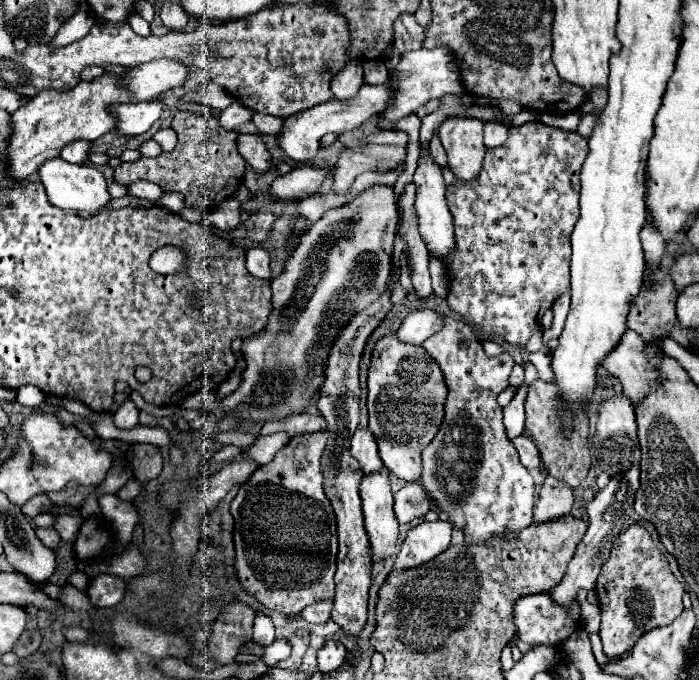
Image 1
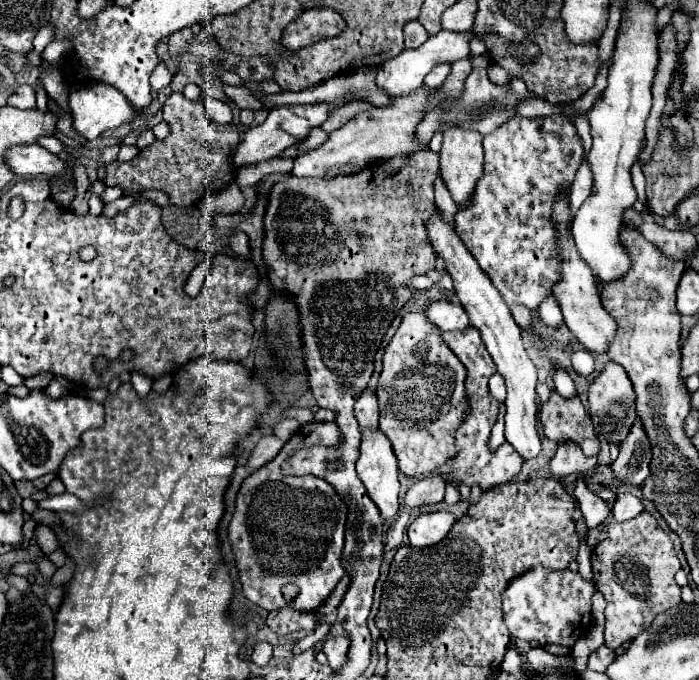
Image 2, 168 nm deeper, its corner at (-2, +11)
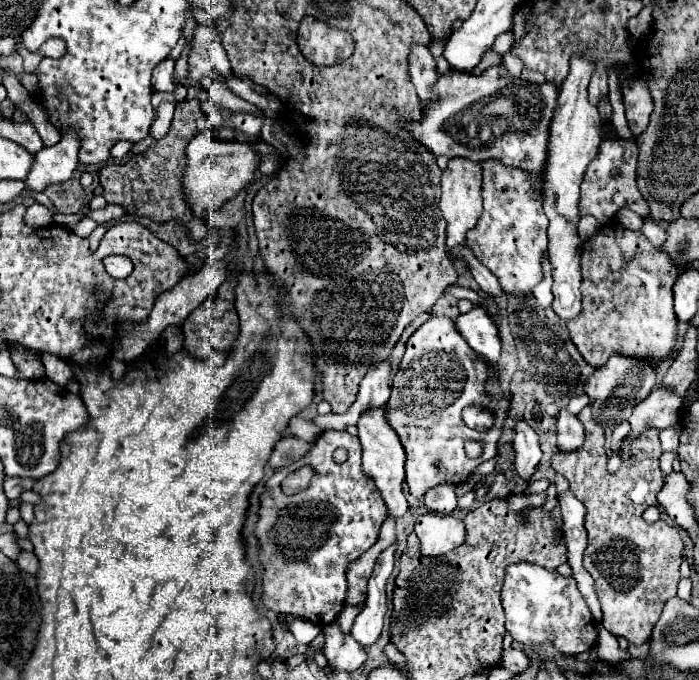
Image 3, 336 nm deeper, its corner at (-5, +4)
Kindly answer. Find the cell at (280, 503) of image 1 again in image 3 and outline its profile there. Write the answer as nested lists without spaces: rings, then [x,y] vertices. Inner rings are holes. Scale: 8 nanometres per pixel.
[[[339,430],[323,432],[301,460],[275,470],[261,494],[259,520],[255,524],[259,564],[263,566],[261,604],[271,612],[305,618],[321,628],[331,624],[343,610],[347,566],[375,544],[385,518],[383,498],[375,492],[375,486],[361,468],[361,444],[357,436]],[[337,448],[347,450],[343,464],[333,460]],[[305,464],[317,468],[315,482],[295,496],[283,494],[279,486],[283,478],[293,472],[293,468]],[[283,528],[285,536],[279,540],[277,530]]]

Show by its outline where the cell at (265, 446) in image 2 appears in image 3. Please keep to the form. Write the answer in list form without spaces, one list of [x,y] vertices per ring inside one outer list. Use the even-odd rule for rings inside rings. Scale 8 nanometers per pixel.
[[[287,436],[287,438],[281,438],[275,448],[273,448],[273,454],[269,458],[269,464],[271,468],[281,468],[281,466],[287,466],[295,460],[299,460],[303,454],[307,454],[311,448],[309,442],[303,442],[299,438],[293,438],[293,436]]]

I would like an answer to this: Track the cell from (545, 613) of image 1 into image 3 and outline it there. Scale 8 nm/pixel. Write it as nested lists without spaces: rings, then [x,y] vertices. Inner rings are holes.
[[[527,562],[511,564],[501,590],[501,602],[507,616],[507,632],[521,646],[537,648],[551,644],[565,656],[587,652],[595,646],[597,628],[583,596],[579,594],[577,582],[561,576],[557,570]]]

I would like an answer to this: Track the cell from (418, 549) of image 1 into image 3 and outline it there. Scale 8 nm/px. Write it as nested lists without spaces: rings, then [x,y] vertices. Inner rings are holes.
[[[425,514],[417,518],[415,534],[421,540],[421,552],[425,556],[439,556],[463,544],[465,528],[463,522],[453,516]]]

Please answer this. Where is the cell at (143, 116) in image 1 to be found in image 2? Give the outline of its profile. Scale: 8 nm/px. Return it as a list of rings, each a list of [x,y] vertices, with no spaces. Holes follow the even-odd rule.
[[[86,83],[82,87],[76,87],[70,93],[68,107],[72,113],[72,129],[78,135],[82,135],[86,141],[100,137],[106,129],[120,127],[122,123],[132,123],[138,117],[136,109],[124,99],[124,95],[118,89],[110,85],[102,85],[102,83]]]

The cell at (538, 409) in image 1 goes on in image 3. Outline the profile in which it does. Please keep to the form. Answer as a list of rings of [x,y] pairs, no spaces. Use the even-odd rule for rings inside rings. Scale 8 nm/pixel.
[[[585,410],[581,416],[581,422],[585,426],[585,444],[579,452],[571,452],[571,454],[557,454],[553,456],[551,464],[553,468],[563,474],[569,484],[571,484],[571,492],[577,492],[577,498],[587,506],[587,520],[585,520],[585,528],[589,534],[589,544],[583,556],[583,566],[585,570],[593,576],[595,580],[595,590],[597,596],[601,600],[601,608],[603,608],[603,626],[615,636],[623,636],[625,640],[629,640],[629,644],[645,644],[651,638],[651,628],[655,626],[655,622],[661,616],[661,610],[665,606],[665,602],[673,596],[677,596],[677,584],[679,584],[679,566],[683,562],[683,542],[679,536],[679,530],[673,526],[667,526],[665,522],[655,522],[655,524],[647,524],[641,514],[647,506],[657,504],[657,492],[663,486],[663,472],[659,468],[659,458],[663,454],[661,444],[659,444],[659,432],[657,430],[647,430],[645,438],[639,440],[639,444],[635,444],[635,452],[639,452],[639,460],[635,460],[635,464],[631,468],[619,468],[619,472],[615,476],[611,476],[607,472],[607,450],[605,450],[605,436],[603,436],[603,428],[589,416],[589,412]]]

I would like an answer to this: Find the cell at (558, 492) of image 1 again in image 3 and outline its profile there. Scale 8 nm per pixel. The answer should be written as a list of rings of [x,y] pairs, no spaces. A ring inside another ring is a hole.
[[[561,410],[557,418],[557,446],[561,452],[575,452],[585,442],[585,430],[577,416],[569,410]]]

